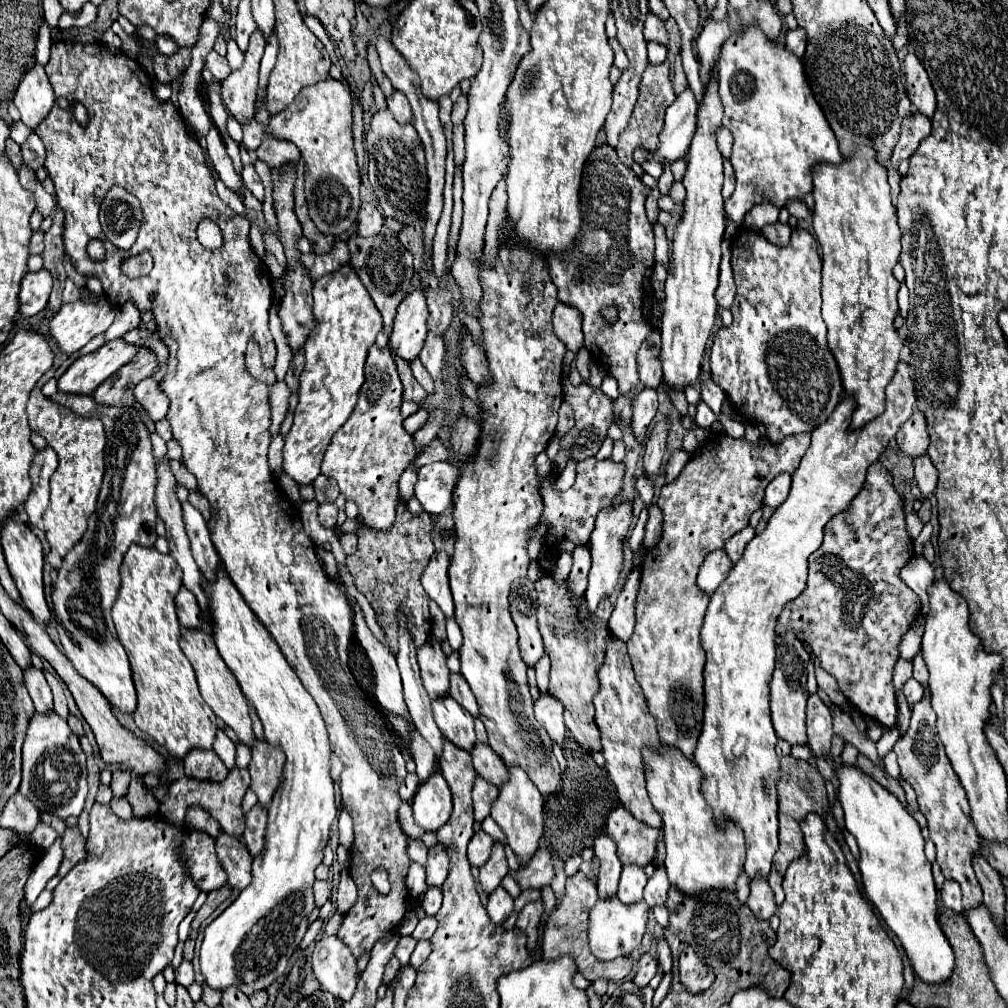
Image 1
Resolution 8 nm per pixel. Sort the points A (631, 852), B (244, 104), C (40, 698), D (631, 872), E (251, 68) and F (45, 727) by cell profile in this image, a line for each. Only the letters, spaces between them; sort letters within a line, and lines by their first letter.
A
B E
C
D
F

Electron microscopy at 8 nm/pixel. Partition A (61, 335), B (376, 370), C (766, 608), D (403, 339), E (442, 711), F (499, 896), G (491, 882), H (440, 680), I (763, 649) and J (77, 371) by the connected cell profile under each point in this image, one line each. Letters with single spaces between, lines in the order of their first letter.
A
B
C I
D
E
F
G
H
J

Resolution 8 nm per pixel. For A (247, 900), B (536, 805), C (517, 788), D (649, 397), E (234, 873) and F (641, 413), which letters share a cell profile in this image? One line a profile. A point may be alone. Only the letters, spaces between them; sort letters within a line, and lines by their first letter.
A
B C
D F
E

